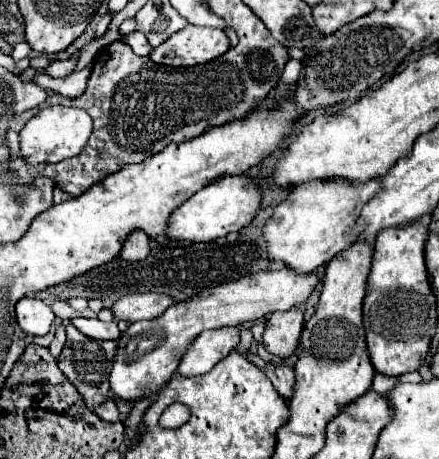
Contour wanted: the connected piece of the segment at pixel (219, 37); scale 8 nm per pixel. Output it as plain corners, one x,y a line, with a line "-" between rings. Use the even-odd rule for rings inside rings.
187,24
187,28
175,32
167,42
153,48
151,62
165,66
197,66
215,60
229,50
229,38
219,28
203,28

